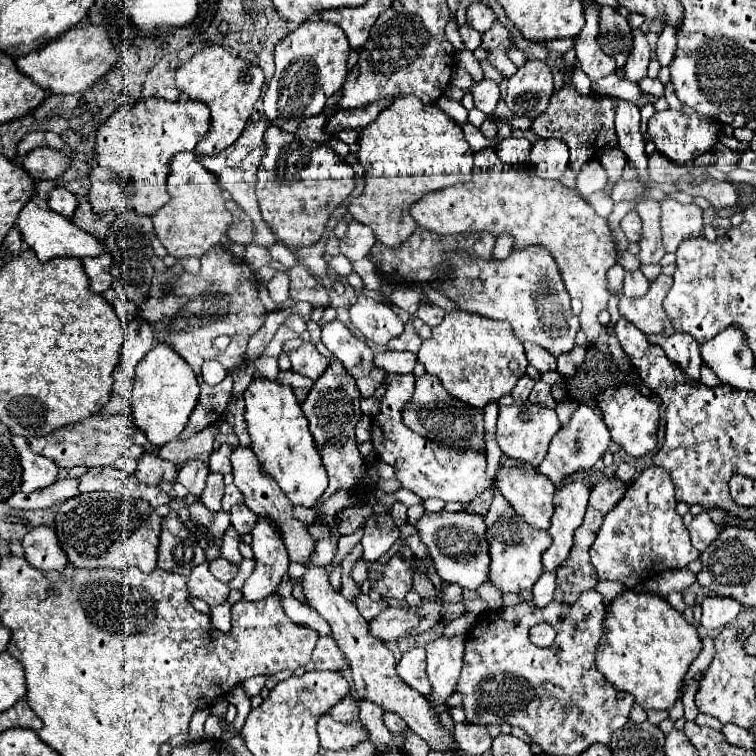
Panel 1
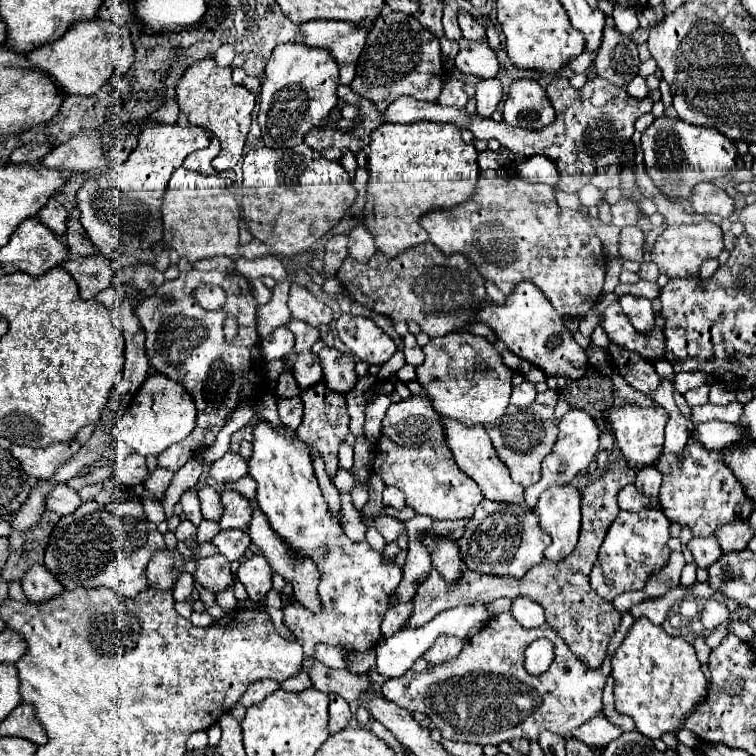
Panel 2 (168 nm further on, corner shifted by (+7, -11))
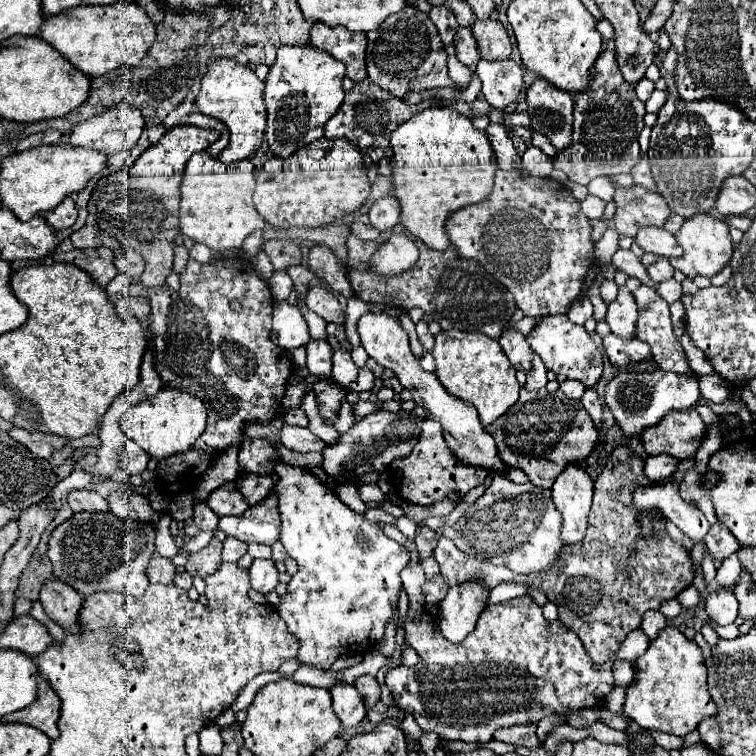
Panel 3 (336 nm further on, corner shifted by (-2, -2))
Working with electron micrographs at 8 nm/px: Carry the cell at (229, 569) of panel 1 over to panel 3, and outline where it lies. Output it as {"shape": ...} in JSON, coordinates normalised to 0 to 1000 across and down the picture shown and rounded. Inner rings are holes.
{"shape":[[[282,713],[271,726],[250,734],[250,742],[245,747],[247,758],[253,758],[255,763],[274,763],[279,758],[284,758],[292,750],[292,716]]]}

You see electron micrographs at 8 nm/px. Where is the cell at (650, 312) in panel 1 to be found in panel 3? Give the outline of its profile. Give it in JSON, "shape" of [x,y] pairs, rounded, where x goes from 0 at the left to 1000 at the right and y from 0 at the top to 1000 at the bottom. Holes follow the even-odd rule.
{"shape":[[[819,380],[816,396],[806,401],[800,425],[806,427],[808,438],[816,446],[835,448],[840,443],[840,427],[843,427],[843,403],[837,390],[832,388],[829,380]]]}

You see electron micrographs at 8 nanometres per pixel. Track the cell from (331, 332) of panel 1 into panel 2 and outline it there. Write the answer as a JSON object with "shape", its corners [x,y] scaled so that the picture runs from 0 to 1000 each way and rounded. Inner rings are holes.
{"shape":[[[431,458],[421,468],[421,474],[429,489],[429,505],[437,516],[458,521],[468,513],[468,508],[474,505],[474,495],[468,489],[471,479],[463,471],[458,471],[455,466],[447,466],[444,460]]]}

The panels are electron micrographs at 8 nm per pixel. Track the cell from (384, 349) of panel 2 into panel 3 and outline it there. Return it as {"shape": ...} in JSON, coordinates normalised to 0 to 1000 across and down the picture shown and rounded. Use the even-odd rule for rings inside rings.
{"shape":[[[485,414],[475,422],[472,438],[478,443],[478,454],[480,454],[480,462],[485,464],[485,470],[493,472],[499,478],[499,483],[515,485],[522,493],[522,499],[528,501],[530,512],[544,515],[546,530],[562,541],[565,554],[583,560],[591,589],[599,594],[599,599],[612,612],[628,615],[628,618],[642,618],[660,628],[668,626],[668,620],[665,620],[668,615],[657,604],[657,591],[652,586],[652,578],[647,573],[642,573],[642,567],[636,565],[631,541],[626,536],[594,522],[589,517],[589,512],[583,512],[583,507],[578,504],[575,493],[565,493],[562,488],[557,488],[552,472],[541,462],[541,448],[538,448],[538,440],[533,438],[528,422],[522,422],[512,414]]]}

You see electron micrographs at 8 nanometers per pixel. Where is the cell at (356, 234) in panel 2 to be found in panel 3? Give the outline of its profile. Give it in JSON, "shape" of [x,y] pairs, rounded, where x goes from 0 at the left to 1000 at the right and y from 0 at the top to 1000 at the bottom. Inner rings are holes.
{"shape":[[[509,258],[499,263],[488,279],[488,295],[501,306],[515,306],[528,295],[528,269],[522,258]]]}

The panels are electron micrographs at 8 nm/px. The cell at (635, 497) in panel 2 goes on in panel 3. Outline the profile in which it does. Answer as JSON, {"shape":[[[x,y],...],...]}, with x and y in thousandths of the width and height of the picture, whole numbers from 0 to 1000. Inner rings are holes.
{"shape":[[[906,607],[898,610],[896,623],[890,626],[890,636],[888,639],[877,639],[877,642],[861,642],[861,644],[845,644],[837,652],[837,665],[843,671],[869,671],[880,687],[885,687],[890,694],[896,694],[901,700],[901,705],[906,705],[914,716],[925,716],[933,710],[933,705],[938,702],[938,689],[933,687],[933,681],[927,681],[927,676],[922,676],[919,671],[909,668],[901,657],[898,657],[898,639],[906,628],[906,623],[917,615],[917,607]]]}

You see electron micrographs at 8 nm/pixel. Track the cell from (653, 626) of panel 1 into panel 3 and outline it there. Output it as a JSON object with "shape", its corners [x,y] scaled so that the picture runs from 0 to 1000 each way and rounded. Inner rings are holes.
{"shape":[[[880,829],[872,837],[872,843],[858,851],[856,864],[843,872],[843,882],[845,882],[843,901],[835,903],[835,909],[829,911],[824,943],[832,951],[837,951],[837,956],[843,956],[848,964],[858,964],[858,967],[866,964],[866,967],[888,970],[896,975],[906,975],[909,970],[922,964],[925,954],[930,954],[933,948],[948,946],[948,935],[935,914],[935,882],[933,882],[927,858],[919,848],[911,848],[903,837],[898,837],[896,829]]]}

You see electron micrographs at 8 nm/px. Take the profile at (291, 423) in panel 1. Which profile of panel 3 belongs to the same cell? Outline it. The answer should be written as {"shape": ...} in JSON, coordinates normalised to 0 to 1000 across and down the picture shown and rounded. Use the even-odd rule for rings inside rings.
{"shape":[[[372,610],[364,615],[369,639],[364,652],[369,657],[372,681],[372,718],[385,739],[393,742],[396,758],[382,769],[380,787],[369,795],[366,811],[380,824],[380,832],[396,848],[396,877],[435,885],[440,874],[456,864],[488,864],[507,845],[509,829],[528,819],[525,795],[530,784],[528,755],[541,745],[541,729],[525,716],[515,713],[507,700],[485,689],[478,679],[464,676],[451,665],[438,647],[433,647],[417,628],[401,618],[385,618]]]}

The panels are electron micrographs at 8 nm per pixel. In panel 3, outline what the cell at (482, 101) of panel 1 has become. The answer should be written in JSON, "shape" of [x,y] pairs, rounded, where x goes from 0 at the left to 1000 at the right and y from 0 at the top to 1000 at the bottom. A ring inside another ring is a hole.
{"shape":[[[671,78],[671,81],[634,81],[631,99],[639,110],[639,126],[652,144],[671,144],[689,120],[689,89]]]}

